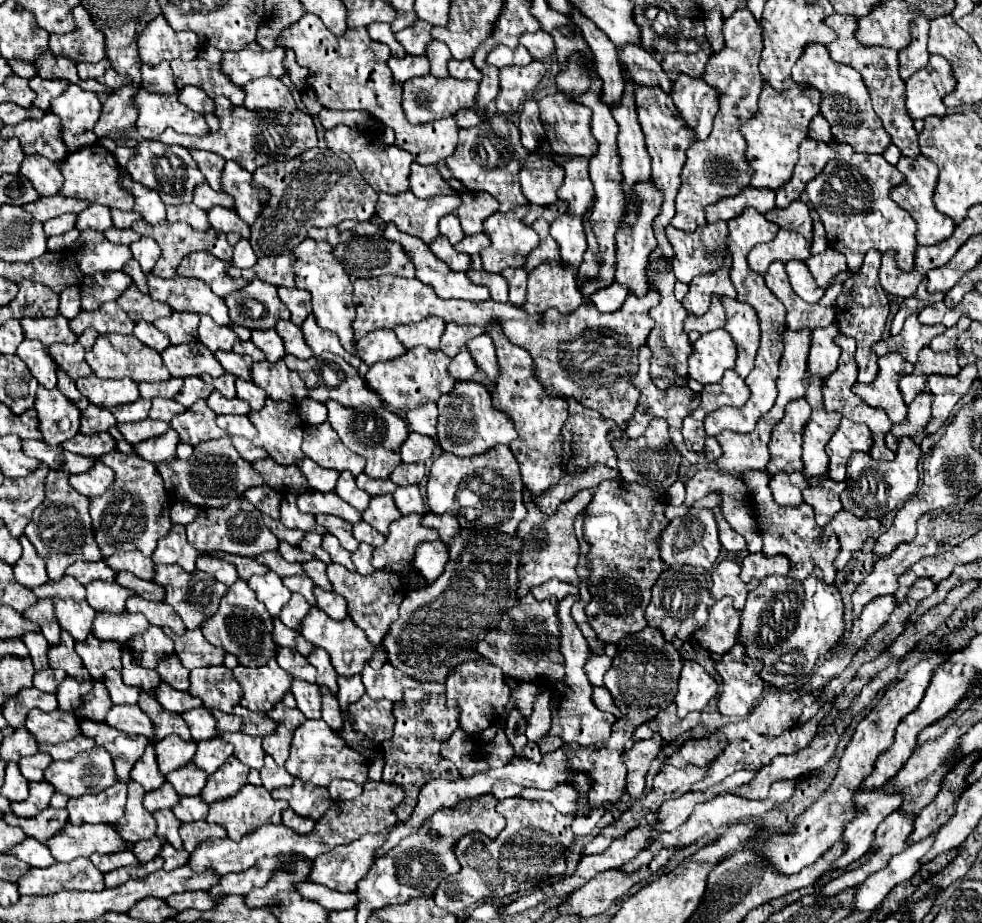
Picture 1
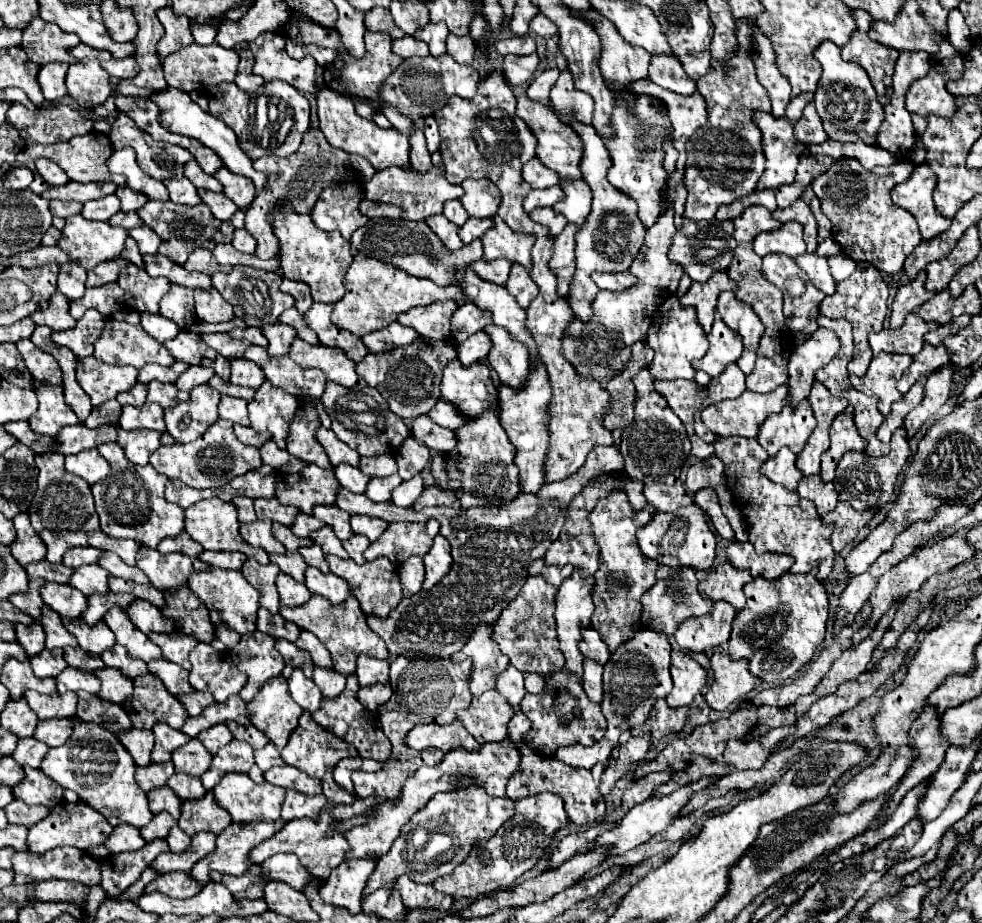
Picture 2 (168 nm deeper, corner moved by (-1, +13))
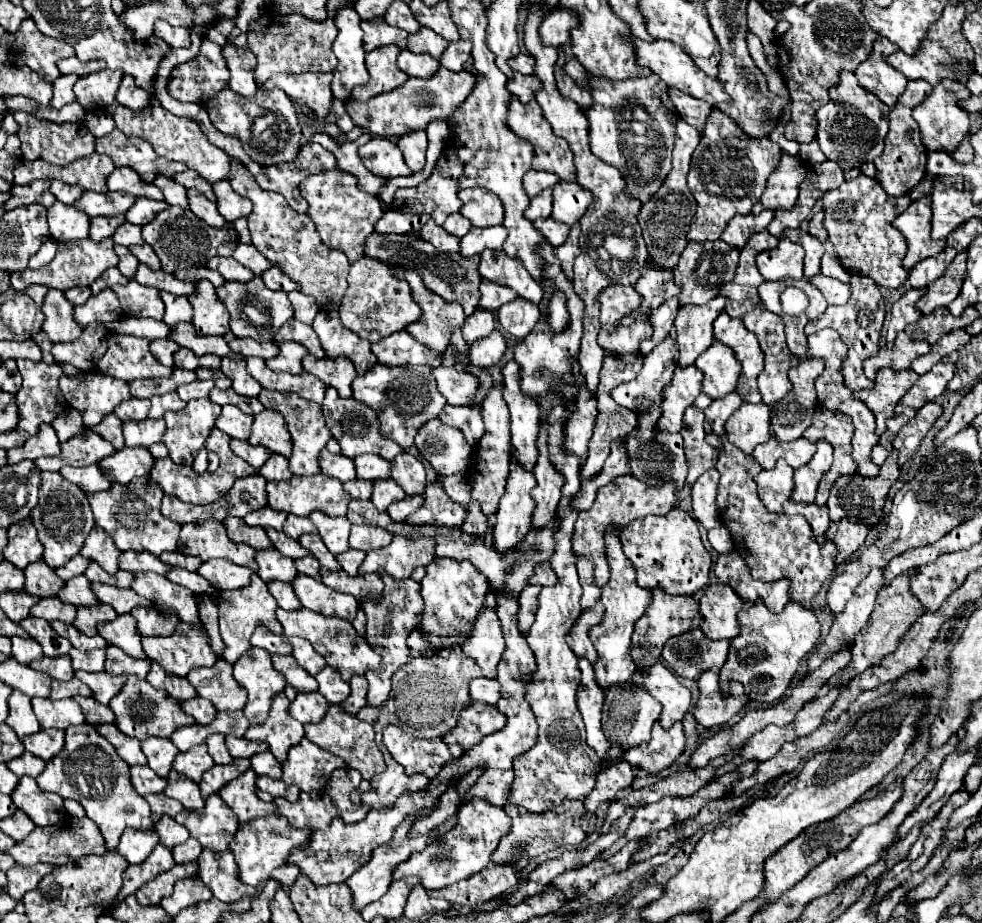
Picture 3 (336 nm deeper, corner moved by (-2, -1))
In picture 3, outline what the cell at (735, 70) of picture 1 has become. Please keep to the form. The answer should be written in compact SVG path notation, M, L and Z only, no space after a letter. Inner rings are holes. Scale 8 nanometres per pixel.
M713 110L691 160L689 190L695 194L697 212L687 238L693 242L719 240L735 214L751 214L753 204L761 198L767 178L777 168L779 160L781 148L775 142L769 138L747 138L731 118Z

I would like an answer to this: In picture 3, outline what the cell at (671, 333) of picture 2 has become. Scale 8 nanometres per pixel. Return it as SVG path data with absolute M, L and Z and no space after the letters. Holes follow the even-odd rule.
M675 368L671 386L667 386L667 390L663 392L663 416L655 424L657 432L681 432L683 414L701 394L701 382L703 372L699 372L699 368Z

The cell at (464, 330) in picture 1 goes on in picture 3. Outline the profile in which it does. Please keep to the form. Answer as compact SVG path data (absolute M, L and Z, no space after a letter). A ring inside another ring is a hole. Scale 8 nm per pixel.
M475 310L471 316L465 318L463 324L463 338L467 344L475 342L477 338L483 338L487 334L491 334L491 330L495 328L495 316L489 310Z

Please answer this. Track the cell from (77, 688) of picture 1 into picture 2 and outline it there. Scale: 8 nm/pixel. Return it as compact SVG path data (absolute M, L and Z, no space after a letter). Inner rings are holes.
M64 648L64 660L68 662L70 668L88 672L88 674L104 668L100 656L86 656L86 652L82 652L82 648Z

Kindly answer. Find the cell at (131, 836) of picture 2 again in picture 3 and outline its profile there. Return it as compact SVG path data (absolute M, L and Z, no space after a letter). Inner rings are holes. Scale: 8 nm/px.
M127 828L121 836L121 842L117 846L117 852L127 858L129 864L143 862L151 850L159 844L159 834L155 830L135 830Z

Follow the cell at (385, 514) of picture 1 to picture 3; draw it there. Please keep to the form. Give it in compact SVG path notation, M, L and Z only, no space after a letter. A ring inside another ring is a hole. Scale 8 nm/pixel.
M391 478L389 480L375 480L371 502L375 504L377 510L385 512L389 504L399 502L403 496L405 496L405 492L403 492L403 488L395 480L391 480Z

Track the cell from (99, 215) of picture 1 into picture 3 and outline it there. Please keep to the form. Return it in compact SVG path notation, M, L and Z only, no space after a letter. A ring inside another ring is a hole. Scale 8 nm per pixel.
M113 216L113 218L93 218L91 220L91 234L89 238L101 242L105 238L113 236L113 230L117 230L125 222L125 216Z

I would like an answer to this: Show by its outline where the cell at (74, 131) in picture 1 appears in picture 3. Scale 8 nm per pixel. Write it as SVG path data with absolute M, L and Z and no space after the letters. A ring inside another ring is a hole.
M99 70L89 76L81 76L75 84L77 102L85 110L109 108L115 104L115 94L123 78L123 70Z

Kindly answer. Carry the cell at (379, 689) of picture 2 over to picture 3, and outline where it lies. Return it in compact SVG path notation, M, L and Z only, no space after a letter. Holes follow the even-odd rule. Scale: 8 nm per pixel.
M383 574L381 580L385 584L383 594L377 600L363 600L361 602L361 608L363 608L365 616L367 616L365 640L381 656L379 668L367 670L367 674L365 674L365 678L369 680L367 700L373 706L381 706L389 698L391 676L409 660L411 650L407 646L407 638L415 628L419 628L421 618L423 618L423 608L425 608L425 602L423 602L421 594L419 594L419 588L421 588L419 582L409 580L409 578L407 580L395 580L389 574Z

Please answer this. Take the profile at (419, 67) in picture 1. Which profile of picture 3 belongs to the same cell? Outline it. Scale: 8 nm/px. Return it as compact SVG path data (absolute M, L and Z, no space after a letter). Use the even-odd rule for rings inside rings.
M401 50L397 58L397 66L415 78L431 78L439 70L439 60L429 54L413 54L409 50Z

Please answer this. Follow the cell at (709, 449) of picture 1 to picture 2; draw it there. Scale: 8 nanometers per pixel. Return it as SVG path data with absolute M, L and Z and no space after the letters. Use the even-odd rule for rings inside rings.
M718 438L714 442L714 454L724 462L726 466L726 482L730 492L736 498L736 504L742 508L742 514L746 518L750 542L754 548L762 552L782 552L790 554L796 562L790 568L790 572L810 572L812 568L818 570L818 578L826 580L834 566L834 548L830 544L830 538L834 530L834 524L824 524L818 516L812 500L800 498L796 492L782 488L780 484L774 484L768 480L760 468L768 460L766 450L750 438Z

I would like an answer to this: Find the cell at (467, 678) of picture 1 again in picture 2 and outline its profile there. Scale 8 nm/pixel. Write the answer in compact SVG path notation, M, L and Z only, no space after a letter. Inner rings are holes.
M478 628L460 652L452 656L452 662L472 660L472 674L470 674L470 692L472 696L480 696L486 690L496 686L496 668L498 658L502 656L498 644L490 640L490 628Z

